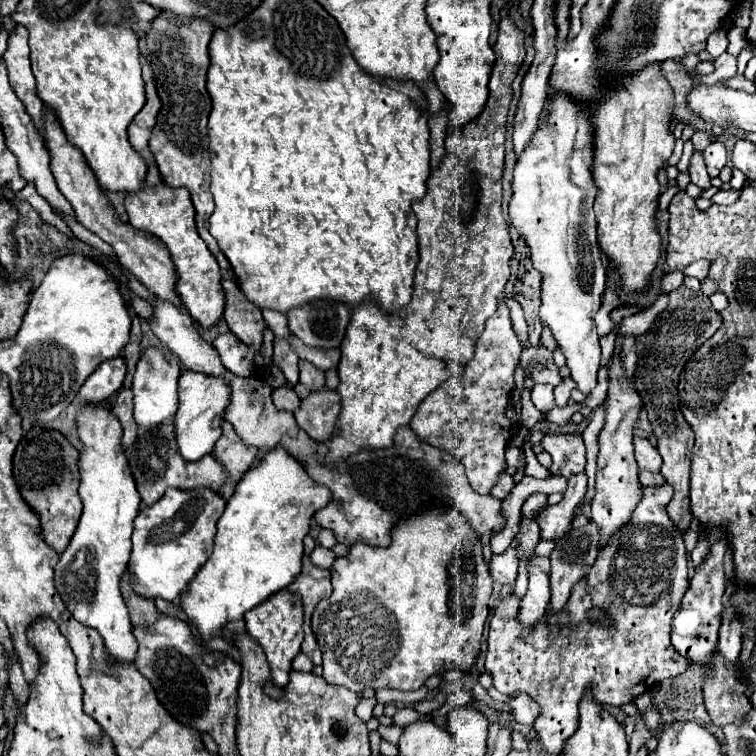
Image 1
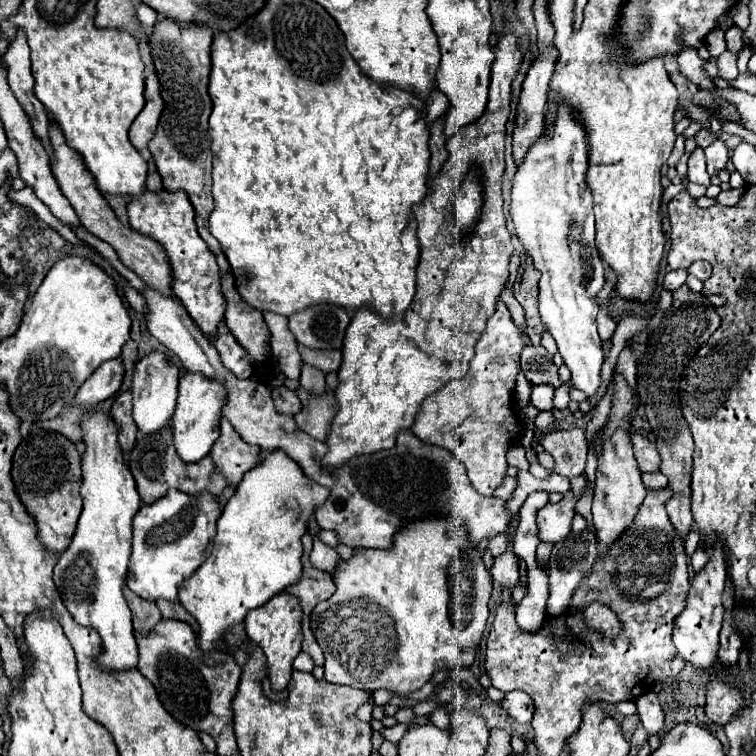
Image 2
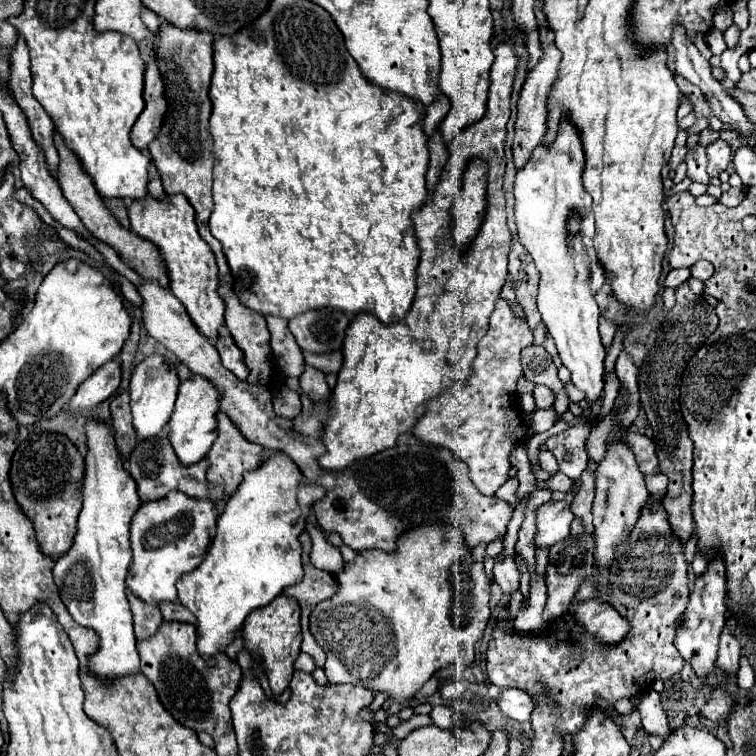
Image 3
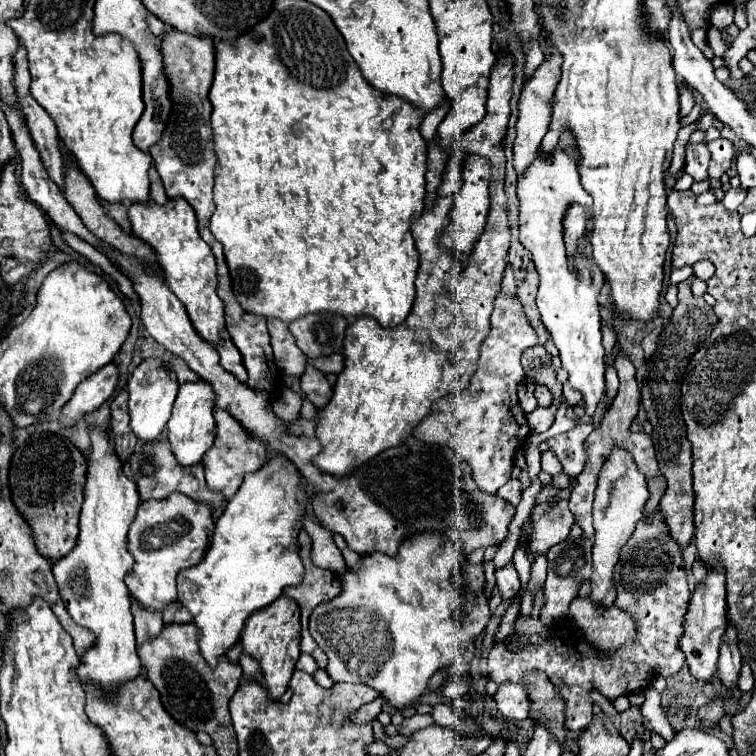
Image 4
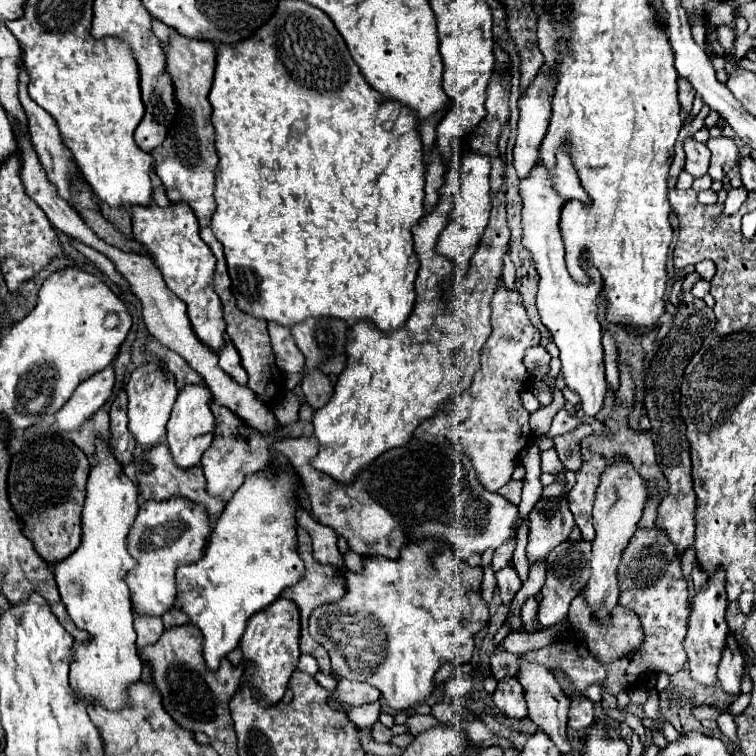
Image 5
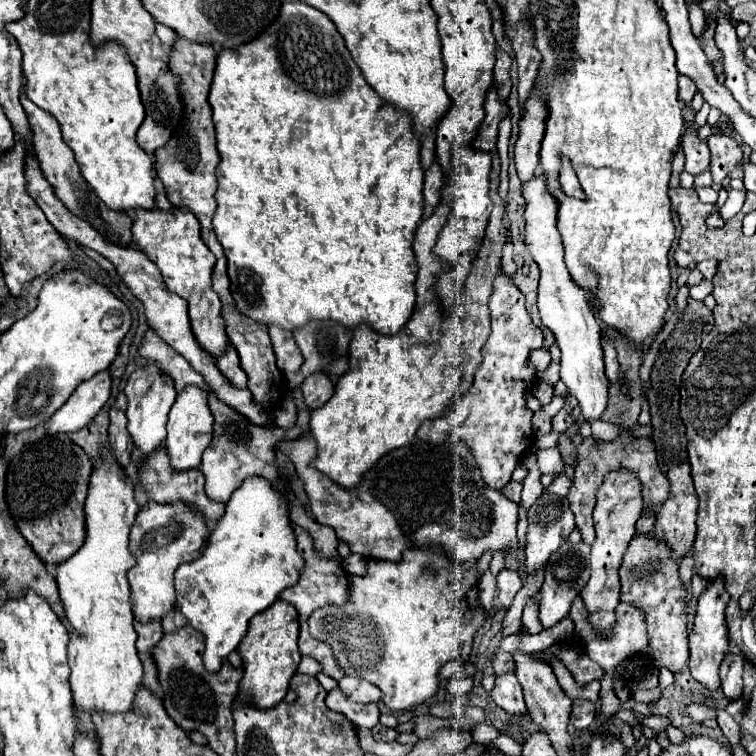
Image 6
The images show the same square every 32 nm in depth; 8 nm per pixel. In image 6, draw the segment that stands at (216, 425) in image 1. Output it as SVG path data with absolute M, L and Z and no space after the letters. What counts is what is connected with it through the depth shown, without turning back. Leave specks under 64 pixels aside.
M184 388L172 410L170 410L170 420L168 420L168 438L166 438L166 448L168 448L168 456L174 468L178 470L190 470L200 466L200 456L202 452L208 448L210 440L212 440L212 428L214 418L212 412L208 410L208 400L206 400L206 392L202 392L202 388Z

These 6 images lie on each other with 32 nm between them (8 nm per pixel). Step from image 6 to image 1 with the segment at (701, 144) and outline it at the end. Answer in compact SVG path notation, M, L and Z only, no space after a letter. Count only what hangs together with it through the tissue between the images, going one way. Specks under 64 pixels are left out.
M694 152L690 160L690 176L692 176L692 184L696 184L702 192L706 192L712 186L710 176L706 172L706 164L702 160L702 152Z

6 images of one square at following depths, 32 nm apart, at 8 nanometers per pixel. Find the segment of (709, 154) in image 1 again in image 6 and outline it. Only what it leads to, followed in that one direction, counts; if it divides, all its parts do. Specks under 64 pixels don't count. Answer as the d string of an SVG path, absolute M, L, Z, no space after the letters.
M712 134L706 144L712 152L710 174L712 174L714 182L722 182L742 162L742 150L726 134Z

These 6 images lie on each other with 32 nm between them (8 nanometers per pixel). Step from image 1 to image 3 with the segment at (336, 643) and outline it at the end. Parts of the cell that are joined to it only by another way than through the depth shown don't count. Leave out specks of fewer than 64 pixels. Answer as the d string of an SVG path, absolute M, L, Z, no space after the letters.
M424 524L422 528L412 528L410 532L406 532L406 536L398 538L398 548L396 552L390 552L390 554L388 552L358 552L356 558L350 564L344 564L342 572L336 574L336 580L338 580L338 592L330 600L324 600L322 604L318 604L310 614L310 630L316 642L320 644L320 648L326 652L324 672L332 684L354 684L354 686L370 688L374 692L382 690L390 698L398 702L406 702L414 698L414 694L432 678L434 672L448 668L452 664L470 666L474 662L474 646L482 638L484 628L490 620L490 608L488 608L490 578L484 572L484 564L472 560L472 548L466 548L466 544L462 544L462 532L458 532L454 524L444 524L444 526Z

